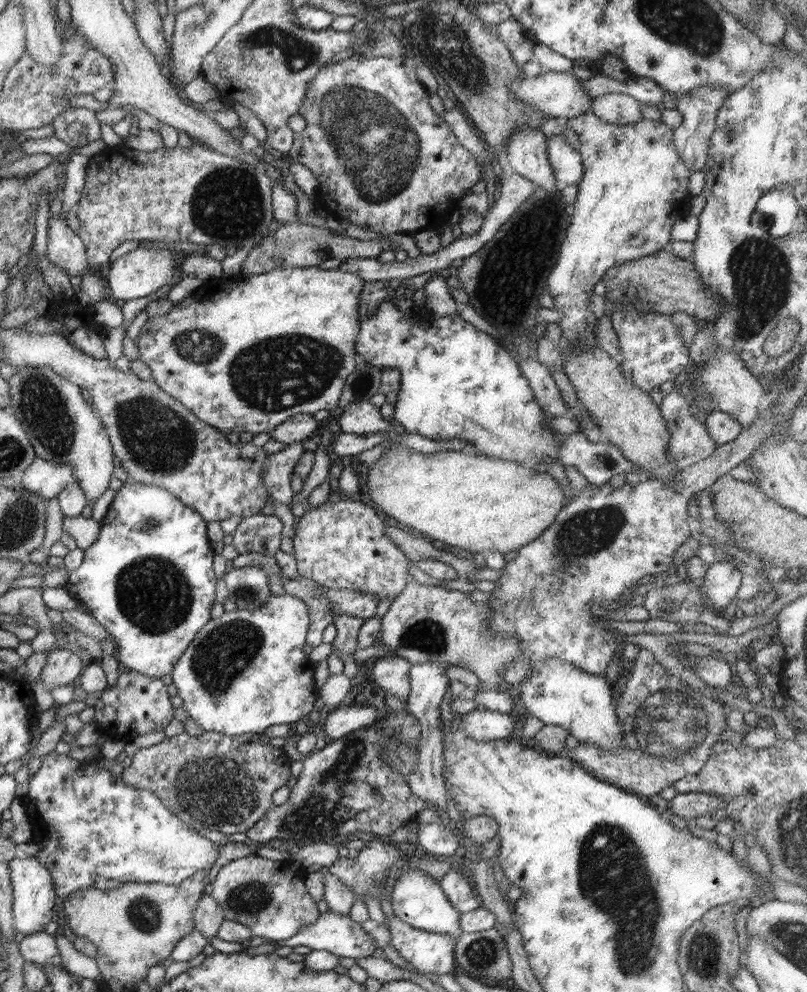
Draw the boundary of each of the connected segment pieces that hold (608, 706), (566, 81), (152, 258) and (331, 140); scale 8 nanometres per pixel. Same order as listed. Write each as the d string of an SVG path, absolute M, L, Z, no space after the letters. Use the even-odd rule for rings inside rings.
M559 658L546 660L534 666L530 676L516 687L515 697L527 710L527 716L535 716L542 720L545 725L556 725L570 731L580 743L590 744L613 751L618 747L623 747L623 730L621 722L618 720L614 705L616 697L613 697L613 686L606 682L602 675L588 674L584 670L578 670L576 666L570 666L568 662L562 662Z
M544 72L534 78L520 75L518 80L514 80L510 84L510 91L526 105L534 105L536 110L554 120L561 118L562 120L569 120L570 118L588 113L592 110L592 102L594 99L588 97L588 93L584 91L582 83L578 78L574 77L572 72Z
M158 246L151 248L137 247L134 251L109 262L104 270L105 278L108 280L108 290L112 292L113 301L118 303L127 300L144 298L149 294L155 293L161 286L171 283L172 286L178 284L184 274L180 267L174 267L176 249L170 250L169 246Z
M410 52L404 56L392 58L364 58L364 56L345 55L339 57L322 68L314 80L310 82L306 96L300 106L298 114L306 120L306 129L296 133L291 149L284 155L309 168L318 180L318 193L315 200L327 212L327 216L334 216L340 220L348 220L352 224L362 226L364 230L371 230L380 234L415 234L422 230L438 230L448 224L452 210L459 207L466 191L472 188L481 178L482 164L474 159L474 155L452 133L450 126L438 116L430 107L427 89L418 80L416 64L419 56Z

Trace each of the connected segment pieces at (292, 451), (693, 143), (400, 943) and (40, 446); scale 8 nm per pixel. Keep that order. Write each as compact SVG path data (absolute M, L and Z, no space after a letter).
M298 442L285 445L280 452L267 454L261 477L271 500L278 500L287 505L291 502L295 493L292 490L290 477L303 452L305 450L301 442Z
M700 86L694 88L686 94L681 94L677 101L677 109L682 114L681 126L672 133L672 142L682 157L683 163L692 171L702 171L705 167L710 136L716 130L716 115L728 99L728 92L724 94L722 88L712 88L712 86Z
M396 915L385 916L391 944L418 970L436 974L458 971L455 962L455 940L450 935L430 932L404 922Z
M49 366L19 368L8 382L11 390L11 411L24 423L37 457L59 462L62 465L71 464L73 477L84 491L87 504L93 500L97 501L110 486L115 454L100 417L93 411L94 404L90 406L86 398L82 397L82 392L77 384L56 374L54 369Z

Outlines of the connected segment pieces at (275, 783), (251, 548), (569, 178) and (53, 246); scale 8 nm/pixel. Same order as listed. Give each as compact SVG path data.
M204 731L202 735L198 737L190 736L184 732L174 737L165 737L160 743L152 745L150 747L142 747L134 753L132 763L128 768L123 770L121 779L128 785L138 787L140 790L149 790L160 798L165 804L166 808L170 810L171 814L174 814L178 819L182 819L188 826L202 831L206 830L218 830L224 834L234 834L235 832L246 832L249 828L252 828L256 822L264 817L264 814L274 806L272 795L275 790L287 786L292 782L292 776L290 774L291 759L284 753L281 747L275 747L270 744L262 744L260 742L260 735L258 733L248 733L236 736L226 736L222 733L214 731Z
M262 513L244 517L234 534L232 547L239 554L259 553L274 556L281 551L283 525L276 515Z
M563 134L550 136L546 143L547 157L560 188L578 185L584 176L581 154L572 148Z
M50 213L49 218L49 231L48 231L48 243L45 257L50 261L56 264L57 267L62 268L62 270L66 270L66 274L69 277L71 276L84 276L87 273L93 273L92 268L90 268L91 264L89 263L86 251L85 244L83 240L70 229L70 227L66 224L66 222L60 219L59 215L51 217L52 213Z

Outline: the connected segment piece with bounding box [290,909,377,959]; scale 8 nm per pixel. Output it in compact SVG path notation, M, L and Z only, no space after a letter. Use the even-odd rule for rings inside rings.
M329 909L290 937L290 946L308 946L311 950L325 950L339 957L364 958L372 956L376 941L350 915L339 915Z

